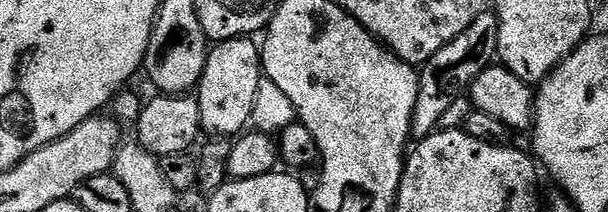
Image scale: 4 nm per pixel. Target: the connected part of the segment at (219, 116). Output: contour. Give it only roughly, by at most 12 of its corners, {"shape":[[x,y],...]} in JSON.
{"shape":[[250,37],[206,54],[196,96],[203,130],[237,138],[264,79]]}

